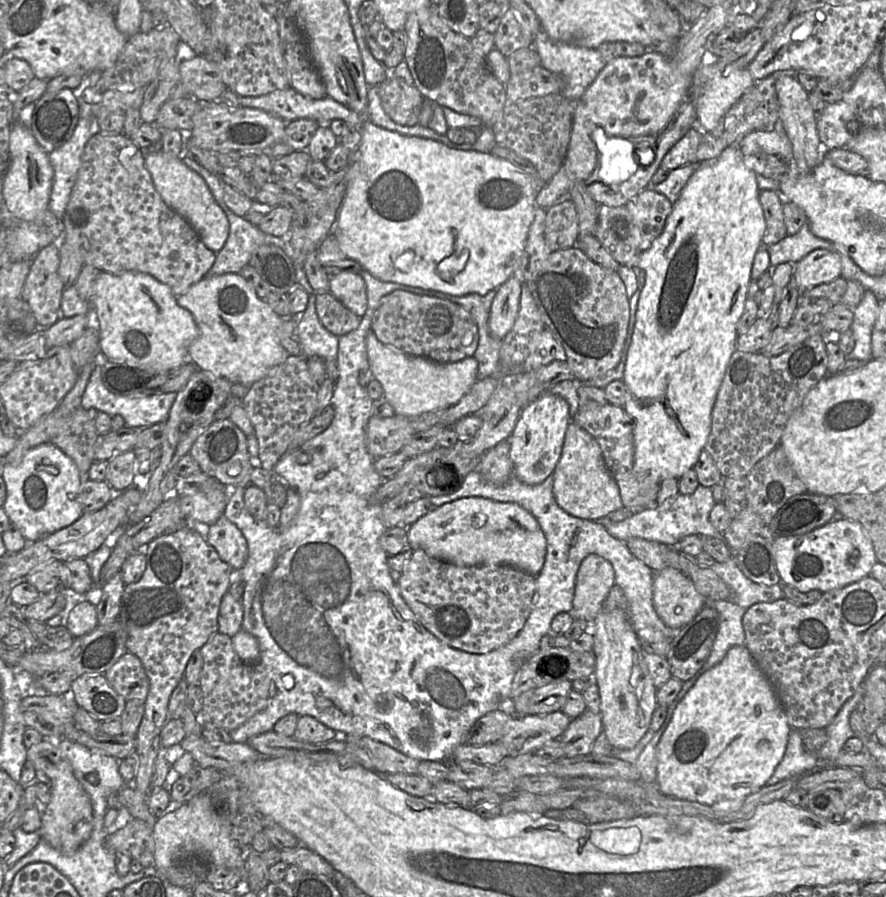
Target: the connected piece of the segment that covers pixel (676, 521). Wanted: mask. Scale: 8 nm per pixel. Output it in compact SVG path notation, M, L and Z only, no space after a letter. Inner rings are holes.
M699 485L692 494L678 493L661 505L633 513L622 521L613 522L608 517L594 521L599 522L612 537L622 542L636 537L675 546L682 538L692 534L723 539L723 533L719 532L709 520L710 512L715 504L711 487Z

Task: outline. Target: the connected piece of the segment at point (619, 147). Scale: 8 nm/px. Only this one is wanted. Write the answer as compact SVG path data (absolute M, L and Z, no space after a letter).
M603 128L593 131L599 161L597 173L605 184L619 184L629 179L638 169L635 143L627 138L608 136Z

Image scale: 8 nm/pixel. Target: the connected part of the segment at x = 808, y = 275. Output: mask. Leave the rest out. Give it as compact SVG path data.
M818 248L794 264L793 274L800 294L841 276L841 259L837 252Z

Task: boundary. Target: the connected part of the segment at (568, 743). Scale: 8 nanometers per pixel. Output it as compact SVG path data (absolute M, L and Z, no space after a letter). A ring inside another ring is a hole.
M586 710L576 719L572 719L565 732L560 737L564 757L589 755L591 747L602 731L600 713Z

